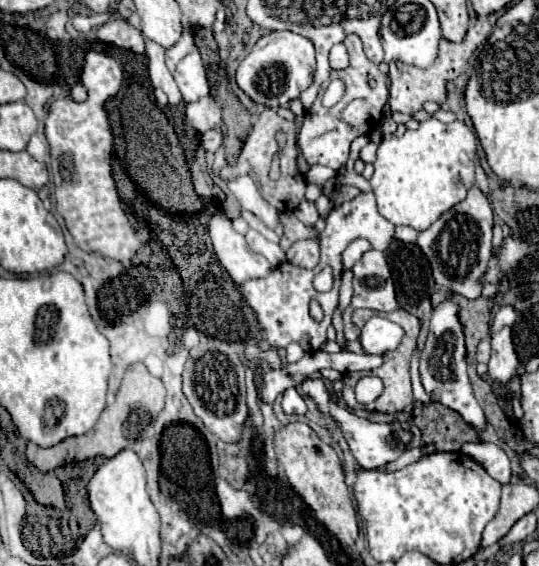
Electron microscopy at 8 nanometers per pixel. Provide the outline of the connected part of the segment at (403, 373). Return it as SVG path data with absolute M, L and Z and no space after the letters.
M397 308L397 310L393 310L393 312L389 312L389 314L383 314L383 316L389 318L391 322L399 324L399 326L405 330L405 336L403 336L403 340L401 340L401 344L397 346L397 350L393 350L393 352L389 352L389 354L383 356L383 360L385 360L383 366L379 366L377 370L373 370L375 376L379 376L379 378L383 380L383 384L385 384L383 394L381 394L375 402L362 405L357 402L355 396L353 396L353 380L357 380L357 378L361 378L361 376L369 376L369 374L373 374L373 372L355 372L355 374L345 374L345 376L343 376L343 400L345 400L345 404L347 404L351 410L363 409L370 412L398 413L413 407L411 376L409 376L409 360L411 360L411 352L413 352L415 342L417 342L417 336L419 336L421 322L419 322L417 316L407 314L407 310L403 310L403 308Z

